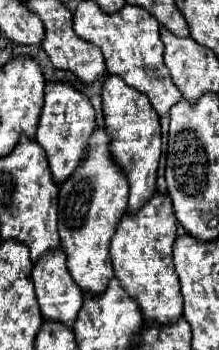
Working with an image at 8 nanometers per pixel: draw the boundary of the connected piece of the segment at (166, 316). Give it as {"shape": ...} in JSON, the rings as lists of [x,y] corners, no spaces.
{"shape":[[[155,191],[155,195],[137,211],[137,215],[123,213],[117,231],[111,239],[111,257],[115,277],[121,287],[135,299],[147,321],[173,323],[183,315],[183,295],[179,277],[173,267],[173,243],[177,237],[177,219],[173,201],[167,193]]]}

